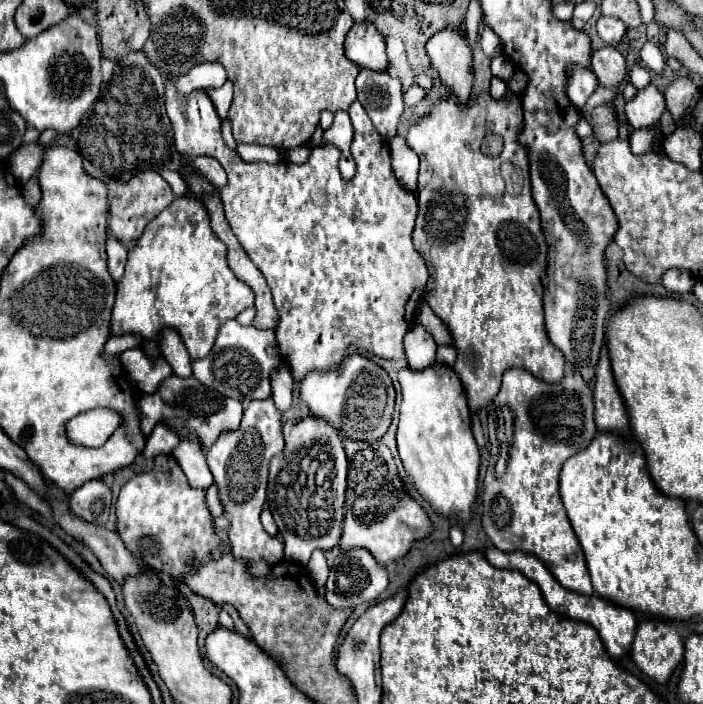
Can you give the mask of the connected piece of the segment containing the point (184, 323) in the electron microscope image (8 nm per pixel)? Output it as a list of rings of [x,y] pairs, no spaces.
[[[175,199],[159,217],[155,217],[145,233],[129,245],[129,259],[125,267],[125,277],[117,283],[117,297],[111,313],[111,335],[139,335],[141,349],[151,361],[161,357],[161,335],[165,329],[173,329],[181,335],[191,361],[203,359],[219,333],[221,323],[235,319],[247,307],[253,307],[253,289],[239,281],[225,261],[225,245],[219,241],[209,227],[209,213],[201,201]]]

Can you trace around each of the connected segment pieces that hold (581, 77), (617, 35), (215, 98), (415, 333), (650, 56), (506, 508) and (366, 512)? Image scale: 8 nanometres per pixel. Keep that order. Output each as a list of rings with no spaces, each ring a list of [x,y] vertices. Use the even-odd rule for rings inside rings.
[[[569,67],[565,93],[577,109],[581,109],[585,105],[587,97],[595,91],[595,87],[597,87],[597,79],[595,79],[591,69],[587,69],[587,67]]]
[[[599,17],[599,21],[597,21],[597,33],[599,33],[601,41],[605,45],[611,45],[611,47],[621,43],[621,37],[625,35],[625,29],[627,27],[623,25],[623,21],[613,19],[613,17]]]
[[[227,79],[227,83],[223,87],[219,87],[219,89],[205,89],[205,93],[213,101],[219,117],[225,119],[227,111],[229,111],[229,105],[231,105],[231,97],[233,97],[233,83],[229,83],[229,79]]]
[[[413,325],[407,331],[407,335],[403,339],[403,345],[405,345],[409,369],[423,371],[423,369],[427,369],[435,363],[437,343],[433,341],[433,337],[421,325]]]
[[[646,42],[641,49],[642,64],[655,71],[655,73],[663,73],[666,67],[664,56],[660,50],[660,47],[653,42]]]
[[[507,369],[503,375],[503,385],[487,411],[489,411],[487,431],[491,441],[491,459],[483,481],[483,513],[487,515],[489,539],[501,551],[515,549],[535,555],[537,559],[545,561],[543,565],[563,587],[567,587],[569,591],[591,595],[593,587],[583,557],[583,549],[577,541],[577,535],[567,519],[565,507],[559,497],[559,473],[563,463],[571,455],[583,451],[597,433],[593,421],[593,395],[589,385],[575,371],[569,371],[559,383],[549,385],[535,379],[525,369]],[[511,537],[515,537],[517,543],[509,543]]]
[[[347,441],[345,453],[349,459],[349,481],[339,549],[347,553],[355,547],[363,547],[373,555],[373,559],[377,559],[377,563],[387,565],[403,557],[415,539],[423,539],[431,533],[429,517],[405,493],[391,451],[385,445]]]

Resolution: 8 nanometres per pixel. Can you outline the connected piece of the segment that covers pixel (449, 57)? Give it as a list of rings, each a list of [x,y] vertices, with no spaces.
[[[443,29],[427,41],[427,57],[437,71],[441,85],[467,103],[473,87],[473,55],[459,29]]]

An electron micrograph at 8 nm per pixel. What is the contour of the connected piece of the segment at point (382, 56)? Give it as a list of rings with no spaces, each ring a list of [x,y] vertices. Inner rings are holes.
[[[367,21],[355,23],[347,33],[344,43],[347,59],[357,63],[359,67],[385,71],[387,69],[387,53],[383,35]]]

